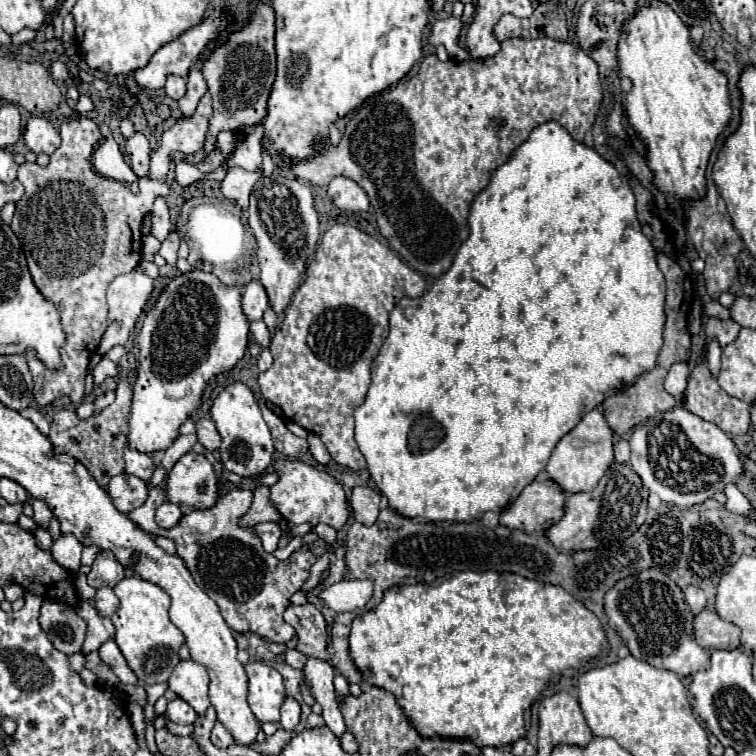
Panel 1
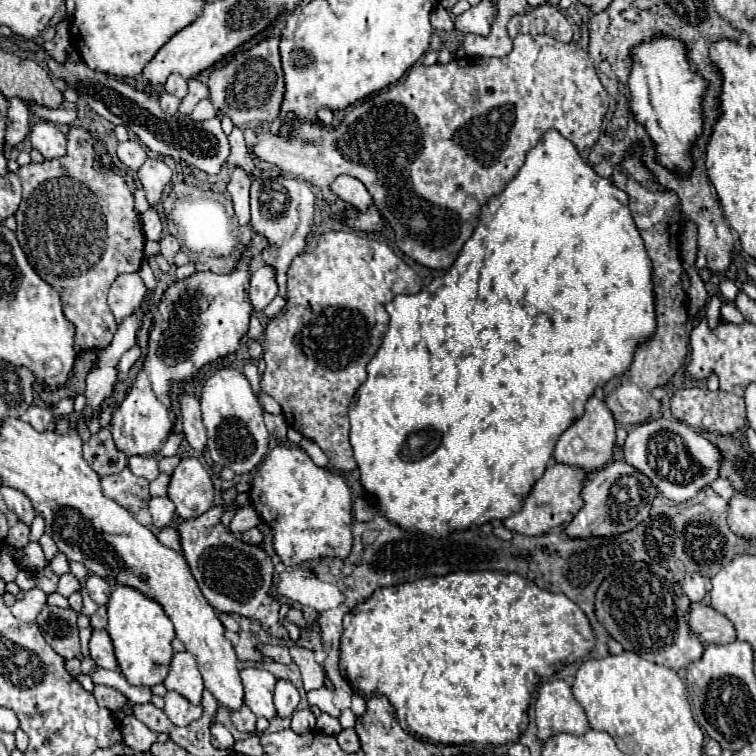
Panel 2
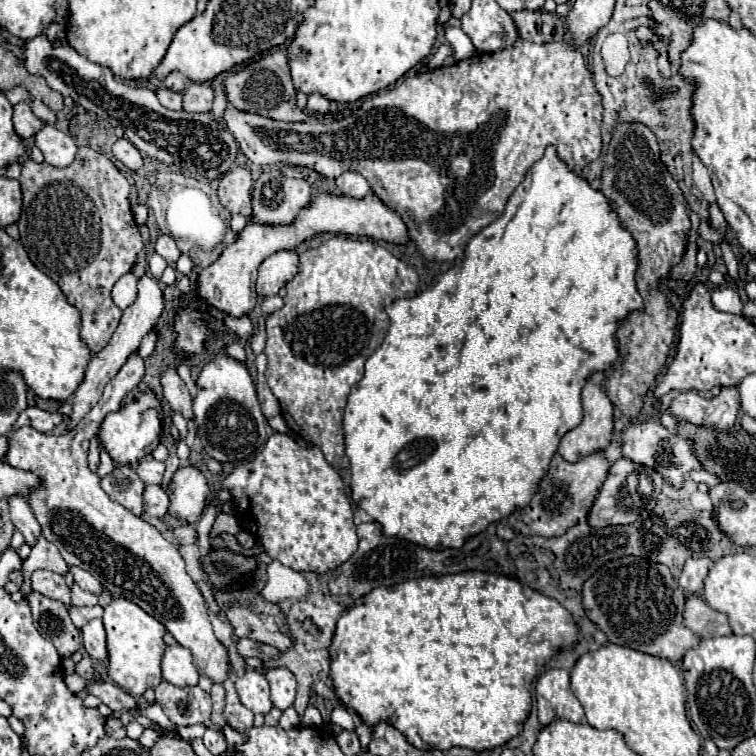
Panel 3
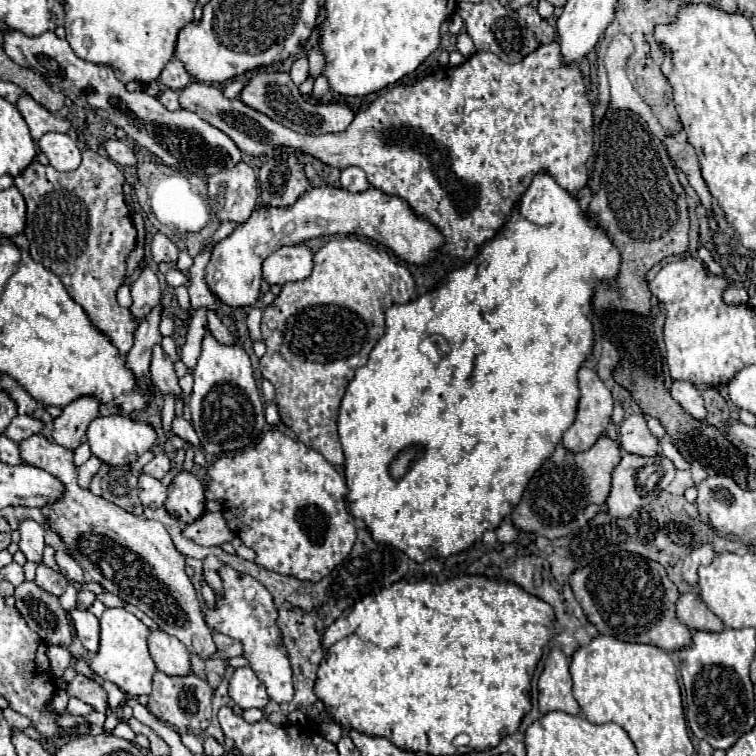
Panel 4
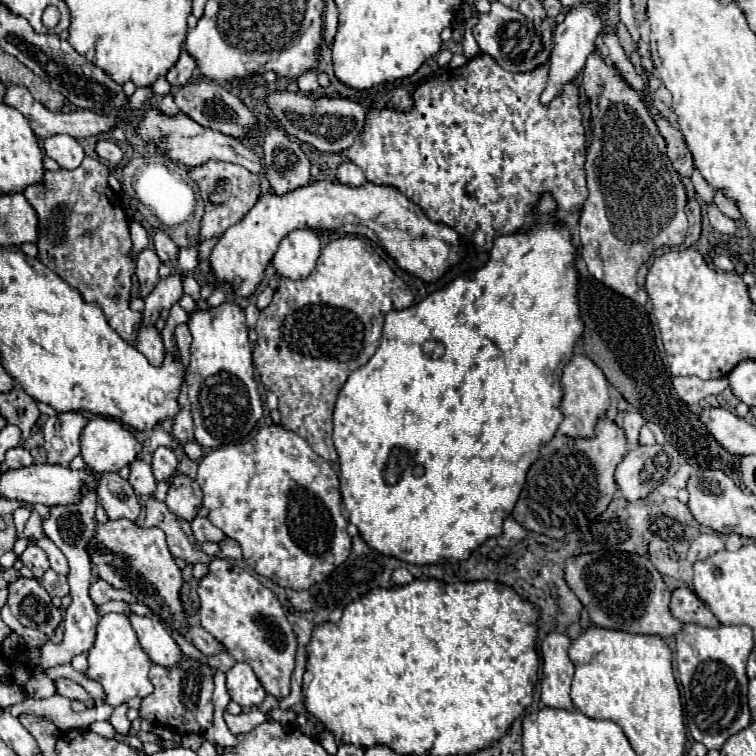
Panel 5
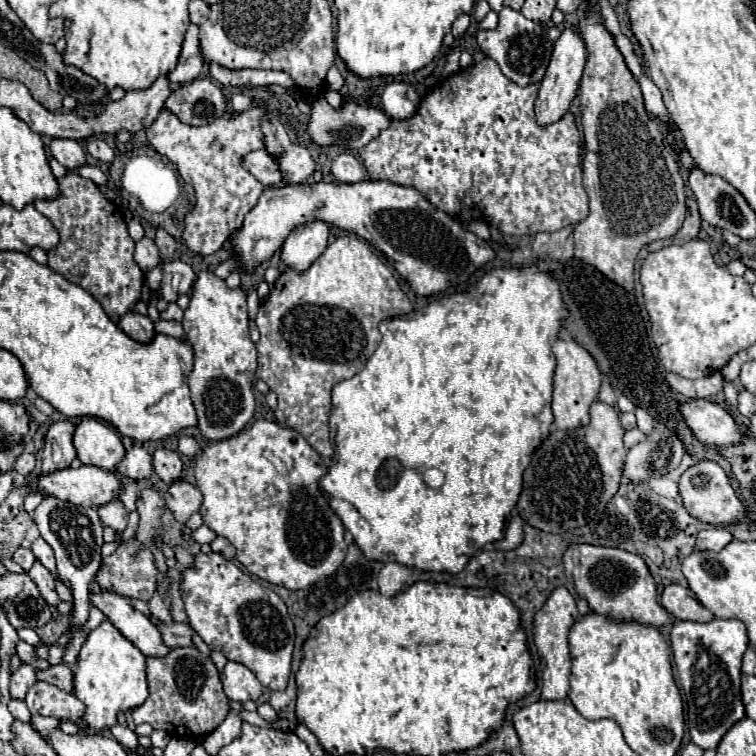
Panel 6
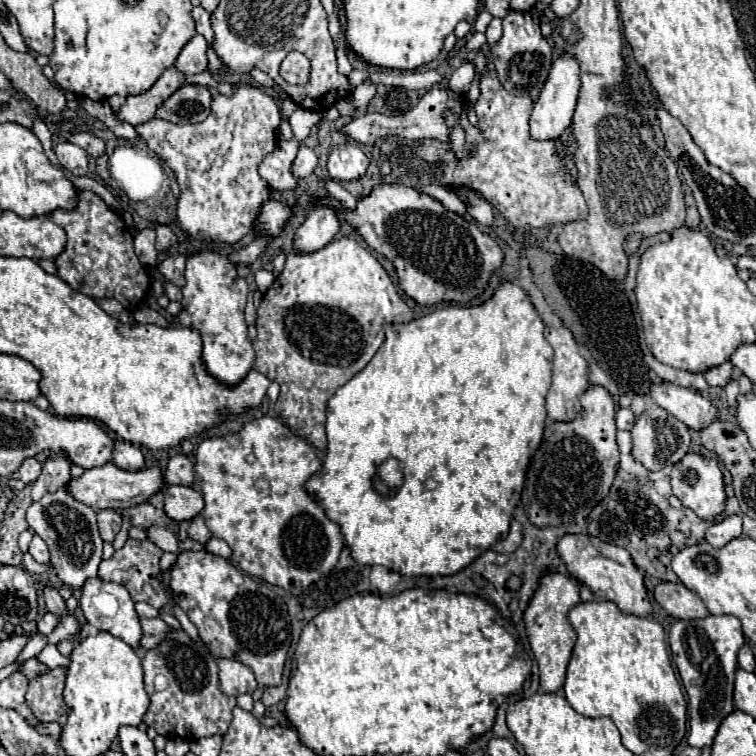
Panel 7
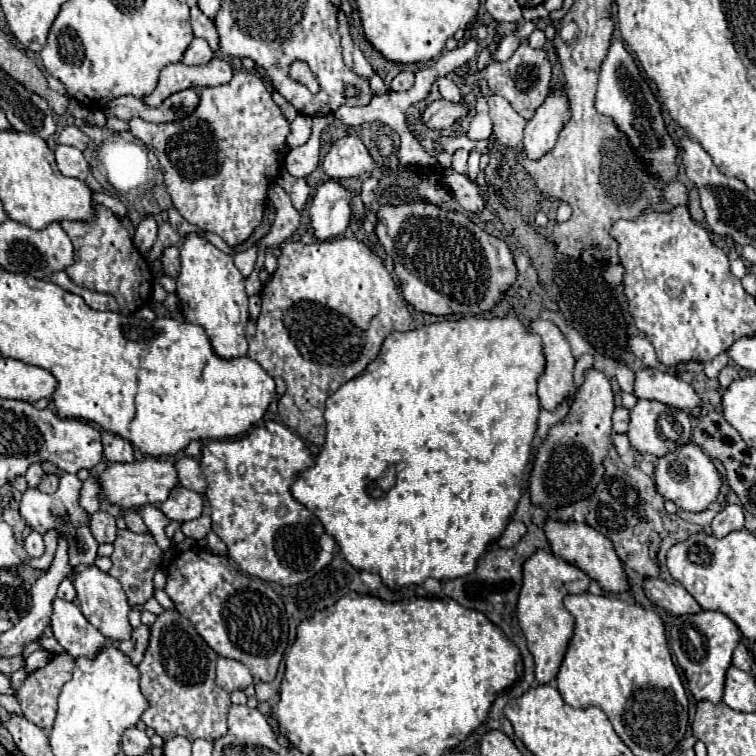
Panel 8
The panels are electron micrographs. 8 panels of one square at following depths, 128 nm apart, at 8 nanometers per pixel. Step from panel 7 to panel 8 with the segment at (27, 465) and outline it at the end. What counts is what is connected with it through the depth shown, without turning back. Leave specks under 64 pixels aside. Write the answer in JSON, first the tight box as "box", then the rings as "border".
{"box":[24,464,44,488],"border":[[[30,464],[28,470],[26,470],[26,474],[24,474],[24,478],[26,478],[26,482],[28,482],[28,488],[38,486],[38,482],[42,480],[42,476],[44,476],[44,472],[42,472],[40,464]]]}

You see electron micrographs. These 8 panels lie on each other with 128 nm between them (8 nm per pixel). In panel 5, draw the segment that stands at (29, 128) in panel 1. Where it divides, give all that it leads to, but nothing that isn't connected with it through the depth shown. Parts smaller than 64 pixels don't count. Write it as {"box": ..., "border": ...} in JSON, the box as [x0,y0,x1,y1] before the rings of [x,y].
{"box":[44,134,84,170],"border":[[[66,134],[46,138],[44,140],[44,152],[48,158],[56,160],[58,166],[64,170],[74,170],[84,160],[82,146],[72,136],[66,136]]]}

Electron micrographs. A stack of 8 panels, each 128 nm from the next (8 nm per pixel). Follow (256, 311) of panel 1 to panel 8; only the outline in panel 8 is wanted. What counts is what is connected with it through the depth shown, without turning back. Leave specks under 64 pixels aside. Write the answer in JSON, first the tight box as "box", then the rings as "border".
{"box":[308,180,352,240],"border":[[[334,180],[318,184],[312,204],[308,208],[310,212],[308,228],[314,232],[316,240],[336,238],[348,228],[352,216],[350,198],[352,194]]]}

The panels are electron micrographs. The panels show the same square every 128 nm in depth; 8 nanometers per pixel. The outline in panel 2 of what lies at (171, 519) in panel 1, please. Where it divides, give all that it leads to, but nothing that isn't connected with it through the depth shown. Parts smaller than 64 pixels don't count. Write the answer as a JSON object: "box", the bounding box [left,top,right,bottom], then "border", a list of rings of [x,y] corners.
{"box":[150,498,174,528],"border":[[[152,498],[150,500],[150,514],[152,514],[152,524],[156,528],[166,528],[172,524],[174,518],[174,504],[170,498]]]}

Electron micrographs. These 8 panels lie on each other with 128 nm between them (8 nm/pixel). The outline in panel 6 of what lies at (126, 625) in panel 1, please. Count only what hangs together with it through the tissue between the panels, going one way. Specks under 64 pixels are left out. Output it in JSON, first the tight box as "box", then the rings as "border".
{"box":[74,620,148,730],"border":[[[104,620],[96,630],[88,634],[80,650],[74,670],[74,694],[86,704],[82,722],[88,730],[114,726],[118,710],[132,710],[148,698],[146,656],[108,620]]]}

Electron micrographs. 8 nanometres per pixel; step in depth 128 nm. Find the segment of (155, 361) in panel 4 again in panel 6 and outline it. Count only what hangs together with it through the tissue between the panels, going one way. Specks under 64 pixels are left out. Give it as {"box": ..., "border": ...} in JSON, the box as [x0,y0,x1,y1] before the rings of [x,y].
{"box":[118,312,156,344],"border":[[[128,312],[126,316],[120,318],[118,326],[136,342],[142,342],[142,344],[148,344],[152,342],[152,338],[156,336],[154,332],[154,322],[148,318],[148,316],[142,316],[142,314],[136,314],[136,312]]]}

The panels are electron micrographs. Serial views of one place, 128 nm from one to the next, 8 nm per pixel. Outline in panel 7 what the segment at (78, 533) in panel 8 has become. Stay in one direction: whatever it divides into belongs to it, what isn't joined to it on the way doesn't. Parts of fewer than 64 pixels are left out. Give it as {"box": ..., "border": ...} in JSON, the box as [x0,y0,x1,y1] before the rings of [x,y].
{"box":[26,488,102,588],"border":[[[66,488],[46,494],[42,500],[32,502],[26,512],[30,528],[48,544],[52,566],[64,586],[82,588],[88,578],[94,578],[102,562],[102,538],[96,524],[96,510],[70,498]]]}

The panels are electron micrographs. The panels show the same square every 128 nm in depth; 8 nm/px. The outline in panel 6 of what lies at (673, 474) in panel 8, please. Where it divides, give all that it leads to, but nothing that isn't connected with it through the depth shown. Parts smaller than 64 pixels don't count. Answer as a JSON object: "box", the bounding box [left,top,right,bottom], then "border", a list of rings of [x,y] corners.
{"box":[680,460,746,526],"border":[[[704,460],[688,468],[680,478],[680,494],[690,516],[694,516],[700,522],[706,522],[712,526],[730,526],[730,524],[742,522],[746,516],[746,506],[740,502],[738,494],[730,486],[726,472],[716,462]]]}

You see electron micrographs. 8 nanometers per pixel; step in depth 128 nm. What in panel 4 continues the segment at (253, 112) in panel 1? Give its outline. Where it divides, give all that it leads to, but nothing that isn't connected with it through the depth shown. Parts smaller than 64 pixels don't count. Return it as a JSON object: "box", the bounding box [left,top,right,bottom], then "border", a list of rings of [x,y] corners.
{"box":[238,68,354,134],"border":[[[260,68],[246,82],[246,86],[238,94],[238,98],[246,106],[250,106],[250,108],[270,116],[272,120],[284,124],[286,128],[290,128],[294,132],[302,132],[302,134],[342,132],[342,130],[346,130],[346,126],[354,118],[354,112],[348,106],[342,106],[342,104],[336,104],[336,102],[324,104],[324,102],[308,102],[308,100],[304,100],[300,96],[300,92],[298,92],[298,86],[292,82],[292,78],[286,72],[268,72],[266,68]]]}

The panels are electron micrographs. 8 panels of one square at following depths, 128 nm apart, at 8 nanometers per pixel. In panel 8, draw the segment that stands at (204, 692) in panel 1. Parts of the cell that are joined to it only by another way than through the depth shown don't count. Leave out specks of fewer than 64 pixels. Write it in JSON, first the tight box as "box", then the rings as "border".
{"box":[74,566,132,642],"border":[[[78,566],[78,570],[74,572],[74,588],[78,592],[80,610],[82,610],[84,618],[94,628],[98,628],[108,640],[122,642],[122,640],[128,640],[132,636],[132,626],[128,622],[130,604],[128,604],[126,594],[116,578],[108,576],[106,572],[98,570],[96,566]]]}

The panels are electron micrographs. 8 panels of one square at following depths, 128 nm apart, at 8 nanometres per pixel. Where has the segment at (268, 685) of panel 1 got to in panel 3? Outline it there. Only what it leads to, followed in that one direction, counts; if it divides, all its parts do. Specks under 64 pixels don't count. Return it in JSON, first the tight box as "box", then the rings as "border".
{"box":[236,670,272,714],"border":[[[246,670],[244,676],[236,680],[236,690],[240,696],[240,702],[250,708],[254,714],[268,714],[272,708],[270,700],[270,688],[264,674],[256,670]]]}

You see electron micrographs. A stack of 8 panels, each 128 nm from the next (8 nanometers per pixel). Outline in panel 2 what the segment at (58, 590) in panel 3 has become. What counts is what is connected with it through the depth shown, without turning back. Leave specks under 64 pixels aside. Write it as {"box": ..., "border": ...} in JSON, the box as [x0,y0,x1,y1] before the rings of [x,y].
{"box":[36,566,58,594],"border":[[[48,566],[38,572],[38,576],[36,576],[36,586],[38,586],[40,590],[44,590],[46,594],[52,594],[52,592],[56,592],[56,584],[58,584],[58,576],[56,576]]]}

